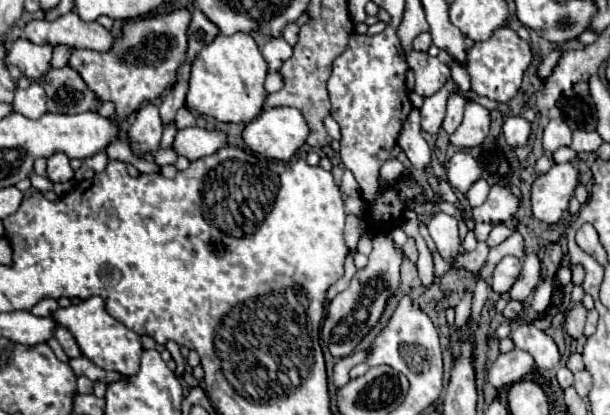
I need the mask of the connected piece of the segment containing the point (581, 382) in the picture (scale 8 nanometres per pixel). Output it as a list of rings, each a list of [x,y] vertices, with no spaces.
[[[578,371],[578,373],[574,373],[574,389],[576,389],[576,393],[578,393],[582,399],[586,399],[590,387],[592,387],[592,375],[590,375],[588,371]]]

